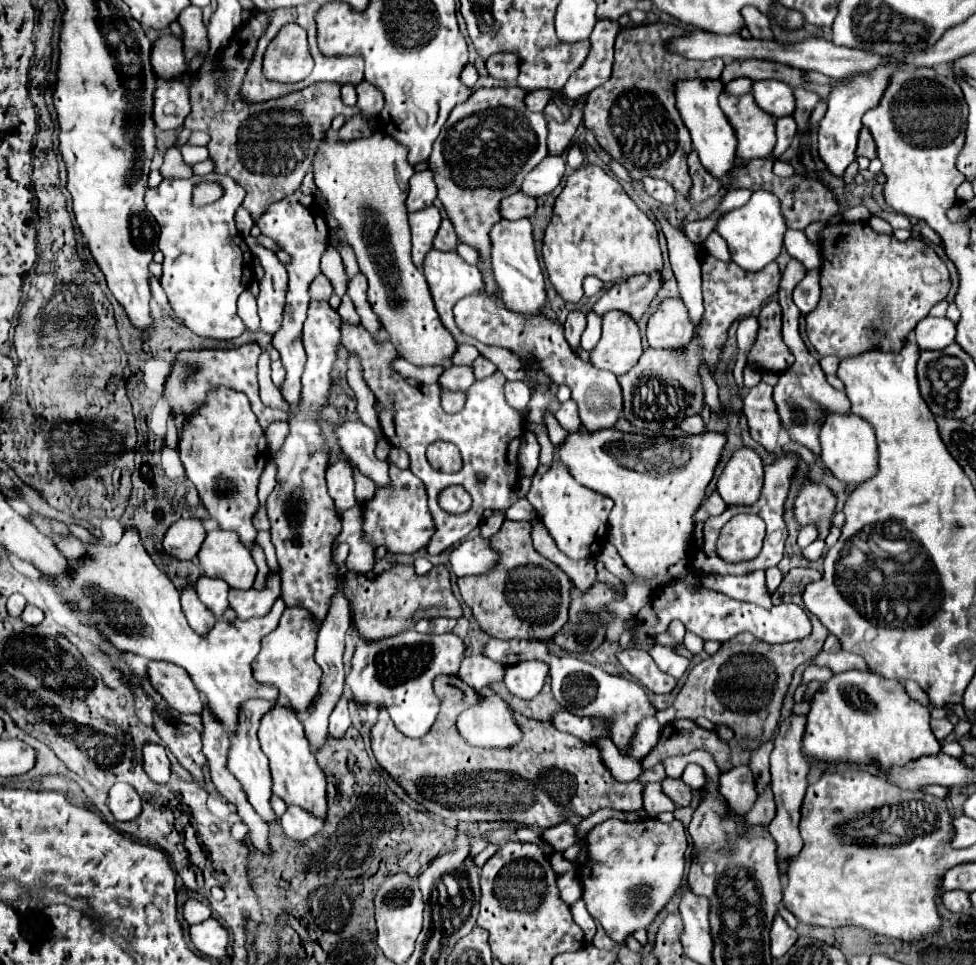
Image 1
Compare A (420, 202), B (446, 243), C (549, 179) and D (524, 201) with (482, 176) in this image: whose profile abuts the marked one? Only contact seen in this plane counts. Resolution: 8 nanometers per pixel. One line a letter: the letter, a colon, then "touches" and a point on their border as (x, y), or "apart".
A: touches (434, 181)
B: touches (452, 225)
C: touches (531, 171)
D: touches (503, 199)

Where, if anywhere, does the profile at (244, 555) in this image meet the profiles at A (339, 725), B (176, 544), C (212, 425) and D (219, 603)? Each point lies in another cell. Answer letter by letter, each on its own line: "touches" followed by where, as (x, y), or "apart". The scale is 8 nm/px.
A: apart
B: touches (202, 543)
C: touches (238, 536)
D: touches (216, 577)

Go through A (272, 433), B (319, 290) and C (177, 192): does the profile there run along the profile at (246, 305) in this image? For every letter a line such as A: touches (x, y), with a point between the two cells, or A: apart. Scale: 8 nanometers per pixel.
A: apart
B: apart
C: touches (237, 311)

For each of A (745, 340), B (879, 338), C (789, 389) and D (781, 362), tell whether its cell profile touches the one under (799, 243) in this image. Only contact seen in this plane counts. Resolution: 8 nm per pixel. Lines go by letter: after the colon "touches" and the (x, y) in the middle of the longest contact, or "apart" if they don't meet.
A: apart
B: touches (821, 254)
C: touches (801, 262)
D: apart

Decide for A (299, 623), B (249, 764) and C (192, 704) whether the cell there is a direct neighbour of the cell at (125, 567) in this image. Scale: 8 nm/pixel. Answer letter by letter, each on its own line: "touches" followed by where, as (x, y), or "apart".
A: touches (256, 656)
B: touches (244, 702)
C: touches (186, 673)

